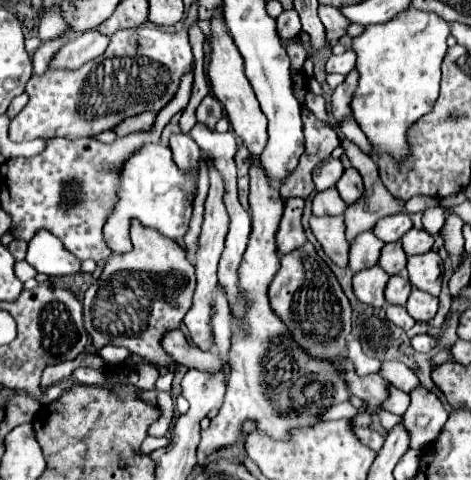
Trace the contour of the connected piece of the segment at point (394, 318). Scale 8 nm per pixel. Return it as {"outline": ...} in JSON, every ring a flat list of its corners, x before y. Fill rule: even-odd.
{"outline":[[386,305,384,309,386,309,388,319,390,319,392,323,396,323,398,327,402,327,402,329,406,329,406,331,414,327,414,323,416,323,416,321,408,315,406,307,400,307,400,305]]}

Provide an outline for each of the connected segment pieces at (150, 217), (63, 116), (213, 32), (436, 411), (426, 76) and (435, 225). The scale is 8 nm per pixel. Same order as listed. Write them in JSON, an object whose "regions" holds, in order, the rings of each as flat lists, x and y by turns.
{"regions":[[[148,143,142,145,132,157,128,157,118,167,118,191,116,191,116,205,106,219,106,237,104,241,114,253,128,253,133,248,130,240,130,223,136,219,144,227,156,229,168,239,180,241,188,231,190,215,192,215,192,181,186,179,176,163,172,161,170,147,162,143]],[[160,27,118,31,100,59,88,61,80,69,48,69,40,77,32,75,26,85,28,105,10,121,10,139,22,143,52,137,96,137,132,115,164,109,176,95,180,77,192,71,194,55,186,29,180,33]],[[214,7,214,15,210,17,210,35,206,37,206,41,210,45,210,61,208,61,210,89,212,89,214,97,224,105,230,125,234,125,234,131,244,141,244,145,250,149,250,153,260,155,264,151,264,145,268,139,266,117,256,101,256,95,254,95,254,89,252,89,248,77,244,75,244,59,240,57,240,51,236,49,230,33,228,33,228,27,222,19,220,7]],[[422,385,410,391,410,399,410,407,404,413,404,423,410,431,410,447,424,449,424,445,430,445,436,435,440,435,448,413,442,411,438,397]],[[410,7,386,23,368,25,362,35,354,37,352,49,358,55,356,69,360,71,360,81,350,107,374,155,388,153,398,165,406,161,410,153,408,129,432,111,432,103,438,97,440,65,448,51,448,35,448,23,436,13]],[[432,207,432,209,424,211,422,223,428,233,438,233,440,227,444,225,444,219,446,219,446,211,442,207]]]}

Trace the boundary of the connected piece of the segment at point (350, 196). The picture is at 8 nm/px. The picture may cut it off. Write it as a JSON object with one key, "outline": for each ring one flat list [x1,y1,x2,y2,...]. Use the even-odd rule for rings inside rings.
{"outline":[[354,167,344,169,340,181,336,183,336,189,338,189,340,197,342,197,348,205,354,203,354,201,358,201,360,195,362,195,362,191,364,191,364,185,362,185,362,177,360,177,360,173,358,173]]}

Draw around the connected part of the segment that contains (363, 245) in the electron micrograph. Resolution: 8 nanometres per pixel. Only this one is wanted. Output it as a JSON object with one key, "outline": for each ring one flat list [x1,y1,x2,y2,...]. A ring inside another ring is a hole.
{"outline":[[370,231,360,233,352,245,350,245,350,269,352,271,360,271,360,269,368,269,374,267,378,263,380,257,380,249,382,249,382,241,376,239]]}

